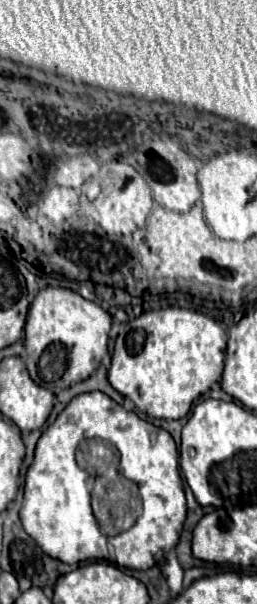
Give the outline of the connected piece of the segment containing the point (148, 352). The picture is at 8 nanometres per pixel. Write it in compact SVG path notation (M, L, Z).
M187 308L151 310L121 326L109 382L147 416L179 420L187 416L195 398L221 380L225 348L227 334L214 318Z

